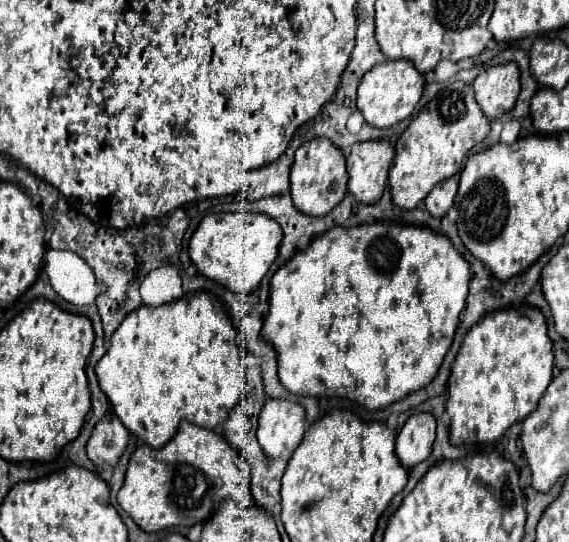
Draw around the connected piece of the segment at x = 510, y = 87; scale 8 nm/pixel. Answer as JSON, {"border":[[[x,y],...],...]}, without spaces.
{"border":[[[514,61],[484,69],[472,83],[476,101],[488,119],[512,111],[520,93],[520,71]]]}

